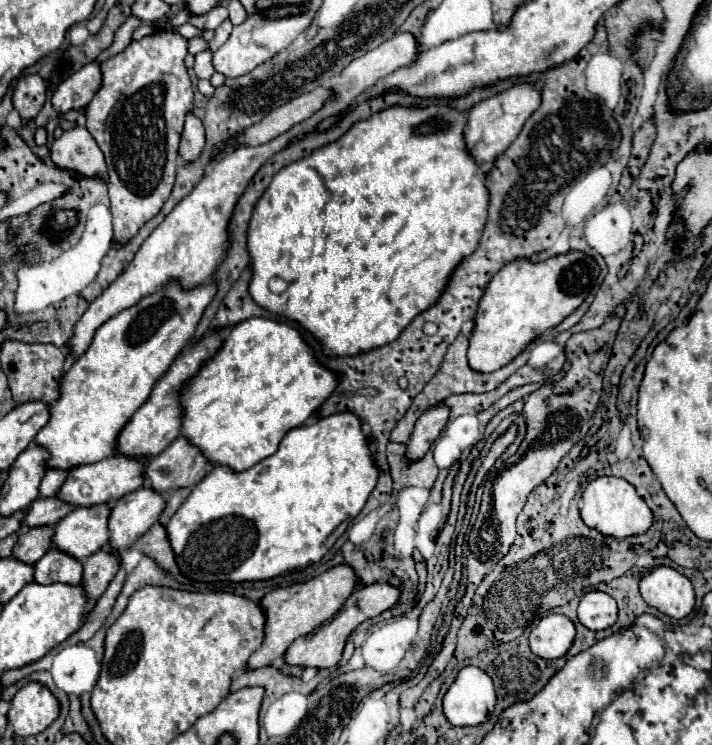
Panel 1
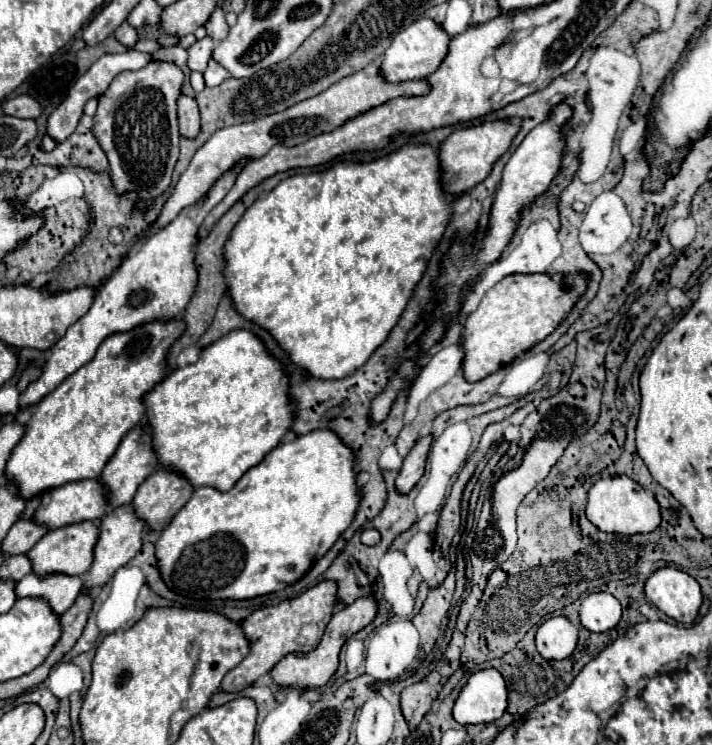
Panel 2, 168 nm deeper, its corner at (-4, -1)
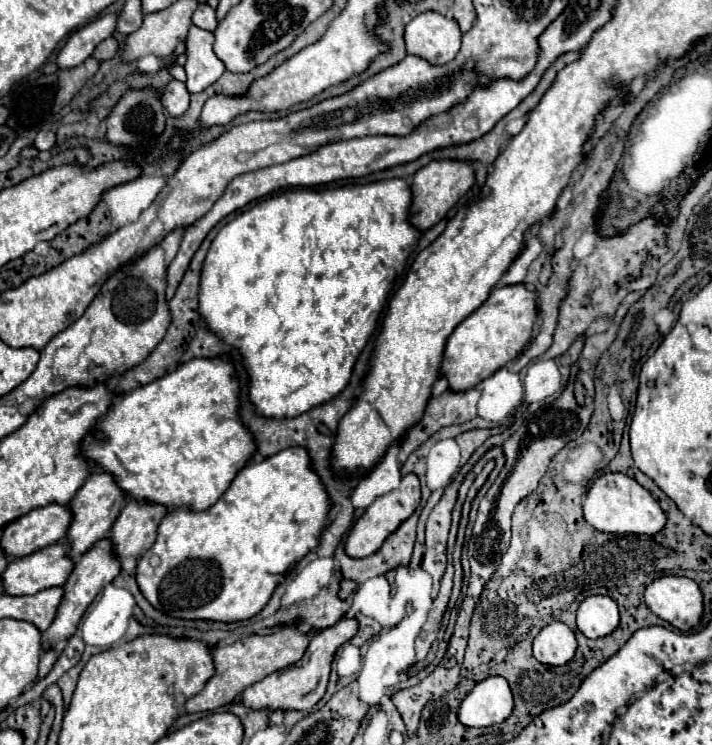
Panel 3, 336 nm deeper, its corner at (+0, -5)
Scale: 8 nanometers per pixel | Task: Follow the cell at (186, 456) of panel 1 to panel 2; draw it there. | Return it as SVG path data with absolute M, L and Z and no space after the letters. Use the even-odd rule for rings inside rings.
M159 467L139 485L131 505L147 529L163 531L191 495L193 487L179 473L167 473Z

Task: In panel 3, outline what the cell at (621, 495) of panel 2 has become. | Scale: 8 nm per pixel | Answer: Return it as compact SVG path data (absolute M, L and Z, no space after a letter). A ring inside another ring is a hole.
M605 473L601 475L589 489L585 503L583 503L585 521L603 533L645 533L655 535L665 525L665 513L661 511L657 499L643 489L635 479L623 475L623 473Z

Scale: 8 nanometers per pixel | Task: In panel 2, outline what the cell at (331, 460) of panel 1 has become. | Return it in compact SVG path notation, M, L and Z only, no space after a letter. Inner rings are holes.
M321 429L319 433L307 433L307 437L295 437L293 441L275 447L273 451L269 451L265 455L265 459L251 467L235 485L231 491L221 493L217 489L211 487L199 487L193 491L191 499L185 503L185 507L171 519L171 523L163 529L161 537L155 543L155 559L157 559L157 569L161 573L163 583L177 595L189 597L189 599L235 599L235 601L243 601L243 599L253 599L253 597L261 597L261 595L269 595L275 591L281 591L283 587L295 583L297 579L301 579L309 567L313 565L313 561L320 559L329 551L329 547L339 539L339 535L349 527L349 523L355 517L359 505L359 487L357 487L357 477L355 477L355 465L353 465L353 453L351 449L347 449L339 437L335 437L335 433L327 433L327 429Z

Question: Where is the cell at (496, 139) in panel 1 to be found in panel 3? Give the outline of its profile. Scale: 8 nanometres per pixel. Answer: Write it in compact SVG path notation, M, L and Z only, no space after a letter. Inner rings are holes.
M439 159L431 161L429 165L421 167L413 179L411 179L411 189L413 189L413 207L411 207L411 223L425 231L439 223L451 207L475 185L475 169L473 161L461 161L461 159Z

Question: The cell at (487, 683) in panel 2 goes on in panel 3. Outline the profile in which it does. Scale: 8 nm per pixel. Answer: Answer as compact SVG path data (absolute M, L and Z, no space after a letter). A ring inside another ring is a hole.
M487 677L461 701L459 721L465 727L489 727L503 723L513 711L513 695L503 677Z

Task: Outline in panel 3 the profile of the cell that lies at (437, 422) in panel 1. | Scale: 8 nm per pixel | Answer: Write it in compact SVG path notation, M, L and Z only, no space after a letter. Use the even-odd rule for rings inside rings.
M407 473L403 479L401 479L401 485L399 489L395 491L389 491L381 497L377 497L369 507L367 511L363 513L363 517L357 519L357 523L351 527L349 531L349 537L347 537L347 543L345 543L345 553L349 557L367 557L371 553L375 553L375 549L379 549L379 545L383 545L383 541L387 539L389 533L393 533L417 507L419 503L419 497L421 497L421 491L419 491L419 479L415 473Z

